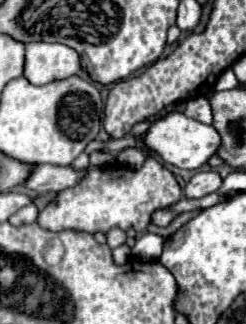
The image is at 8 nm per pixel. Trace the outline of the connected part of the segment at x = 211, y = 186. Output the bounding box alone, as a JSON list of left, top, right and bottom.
[183,170,223,198]

